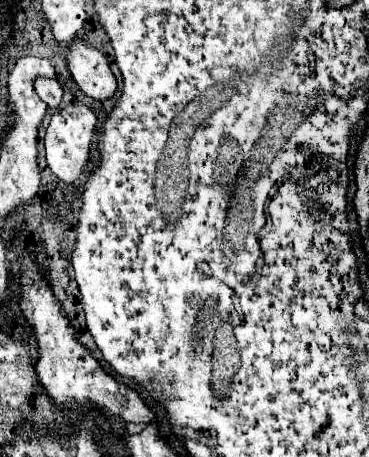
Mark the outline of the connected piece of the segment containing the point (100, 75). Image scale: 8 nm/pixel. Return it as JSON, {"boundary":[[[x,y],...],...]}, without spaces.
{"boundary":[[[74,41],[68,51],[68,69],[78,87],[92,99],[106,101],[116,93],[116,77],[108,67],[108,59],[94,47]]]}

